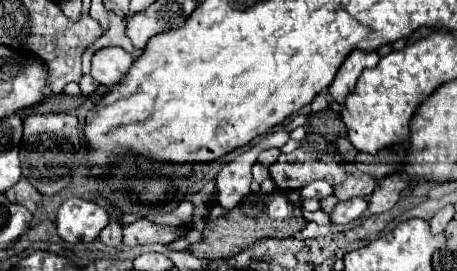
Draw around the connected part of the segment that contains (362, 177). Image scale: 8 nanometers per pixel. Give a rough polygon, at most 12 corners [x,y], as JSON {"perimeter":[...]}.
{"perimeter":[[353,163],[345,181],[333,185],[339,201],[369,197],[375,179],[359,171]]}

